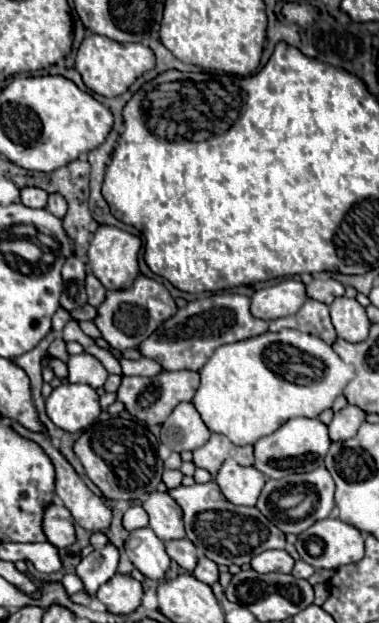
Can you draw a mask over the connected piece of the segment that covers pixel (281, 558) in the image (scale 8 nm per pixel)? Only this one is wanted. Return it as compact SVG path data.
M265 550L251 560L251 568L259 574L267 572L283 572L289 574L293 570L295 560L285 550Z

